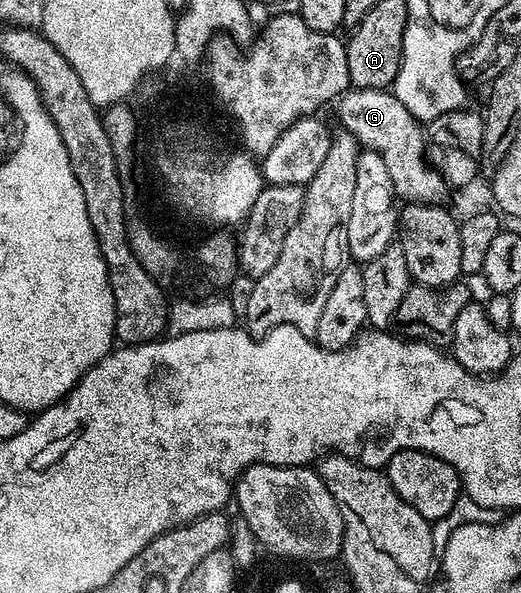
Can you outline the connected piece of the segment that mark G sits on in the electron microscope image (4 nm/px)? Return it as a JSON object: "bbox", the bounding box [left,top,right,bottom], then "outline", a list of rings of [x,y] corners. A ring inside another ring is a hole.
{"bbox":[335,87,450,205],"outline":[[[357,87],[345,91],[335,107],[340,114],[339,126],[355,136],[361,148],[377,151],[382,161],[386,161],[392,187],[401,200],[437,205],[445,202],[444,194],[450,191],[449,184],[443,174],[435,175],[431,171],[433,168],[426,158],[426,142],[420,132],[421,124],[409,113],[406,105],[398,101],[395,93],[378,87]]]}

